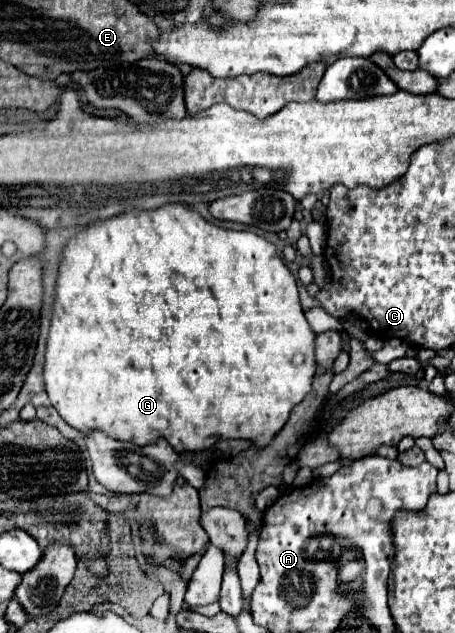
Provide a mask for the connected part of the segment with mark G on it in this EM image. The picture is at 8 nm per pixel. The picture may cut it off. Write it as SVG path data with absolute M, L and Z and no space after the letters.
M165 203L157 209L127 209L119 215L113 215L109 219L97 219L87 223L79 233L75 233L63 247L61 251L61 261L59 261L59 273L57 273L57 281L55 281L55 303L53 303L53 317L51 317L51 327L49 327L49 337L47 337L47 349L45 349L45 365L43 365L43 381L45 381L45 391L49 395L51 405L59 411L59 415L75 429L79 429L81 433L85 431L101 431L109 437L121 439L121 441L133 441L139 445L145 443L153 443L153 439L157 437L165 437L171 447L177 453L193 453L193 451L203 451L205 447L211 447L219 437L221 439L251 439L251 441L259 441L259 447L265 447L273 435L277 431L281 431L281 427L285 425L285 421L289 419L291 409L301 403L301 399L311 391L311 379L315 375L315 333L311 331L311 327L307 325L307 319L303 315L301 303L299 303L299 295L297 295L297 281L291 275L291 271L285 267L281 255L277 253L277 247L267 241L265 237L259 237L253 231L229 231L229 229L221 229L209 221L205 221L195 209L183 205L183 203Z

